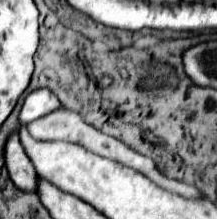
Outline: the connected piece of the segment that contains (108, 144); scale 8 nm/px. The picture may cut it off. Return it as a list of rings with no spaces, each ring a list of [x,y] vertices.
[[[61,105],[59,109],[55,109],[55,111],[47,113],[45,117],[39,117],[39,119],[35,119],[33,123],[29,123],[29,133],[31,133],[35,139],[45,139],[45,141],[65,139],[65,141],[77,143],[77,145],[81,145],[81,147],[85,145],[85,149],[89,149],[89,151],[93,151],[93,153],[97,153],[97,155],[101,155],[101,157],[107,157],[107,159],[125,163],[125,165],[141,171],[143,175],[149,175],[149,179],[153,179],[159,187],[165,187],[167,191],[177,191],[179,195],[201,195],[193,185],[187,185],[187,183],[183,183],[183,181],[177,181],[177,179],[171,179],[171,177],[163,175],[163,173],[157,169],[157,165],[153,163],[153,159],[149,159],[149,157],[133,151],[131,147],[127,147],[127,145],[121,143],[119,139],[115,139],[115,137],[111,137],[111,135],[105,135],[105,133],[101,133],[99,129],[91,127],[89,123],[85,123],[85,121],[81,119],[81,115],[79,115],[77,111],[71,111],[71,109],[63,107],[63,105]]]

